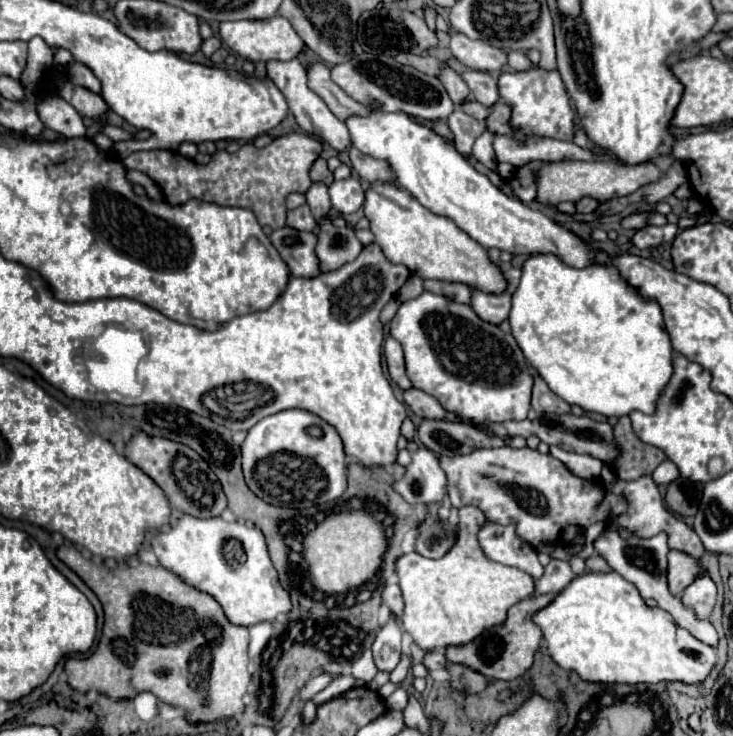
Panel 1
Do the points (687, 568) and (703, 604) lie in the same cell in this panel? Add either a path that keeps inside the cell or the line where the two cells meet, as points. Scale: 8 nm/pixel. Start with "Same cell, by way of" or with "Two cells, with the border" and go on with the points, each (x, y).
Two cells, with the border (680, 597), (683, 594), (685, 587), (688, 587), (697, 578), (697, 575), (700, 573), (701, 563)

